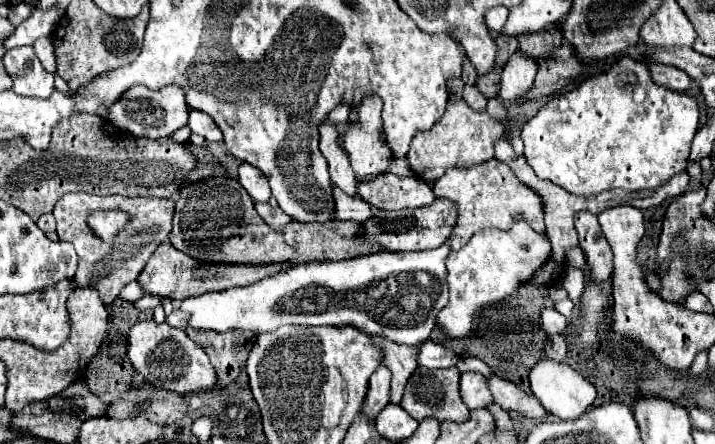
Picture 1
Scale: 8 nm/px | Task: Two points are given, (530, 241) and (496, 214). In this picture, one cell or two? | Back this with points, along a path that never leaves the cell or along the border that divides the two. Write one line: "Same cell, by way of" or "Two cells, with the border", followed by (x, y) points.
Two cells, with the border (469, 243), (478, 231), (484, 231), (484, 229), (507, 231), (519, 220), (526, 220), (526, 223), (529, 223), (535, 232), (546, 233)

